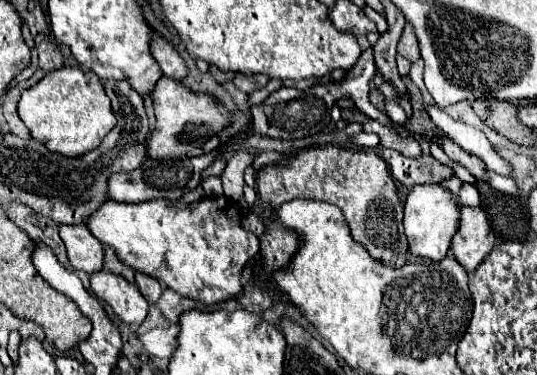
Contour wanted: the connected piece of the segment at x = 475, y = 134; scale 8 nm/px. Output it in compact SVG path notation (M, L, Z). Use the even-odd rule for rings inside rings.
M428 106L428 114L432 118L432 122L444 130L456 144L460 144L464 150L480 156L488 170L494 170L502 176L512 176L512 166L508 160L504 160L498 150L490 144L490 140L478 130L478 128L472 128L472 126L466 126L462 122L454 122L450 116L446 116L438 106Z

